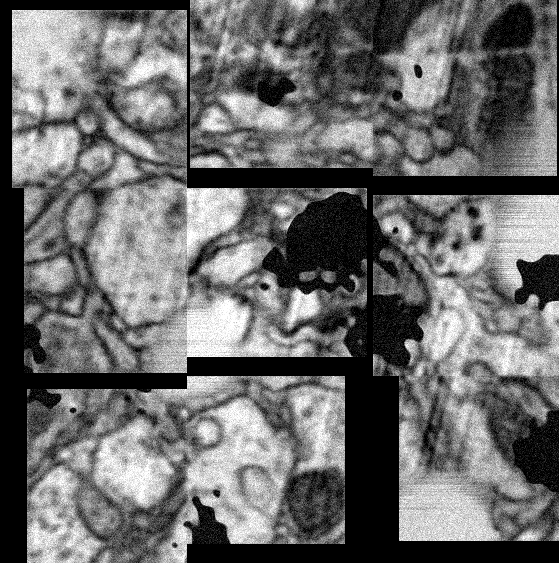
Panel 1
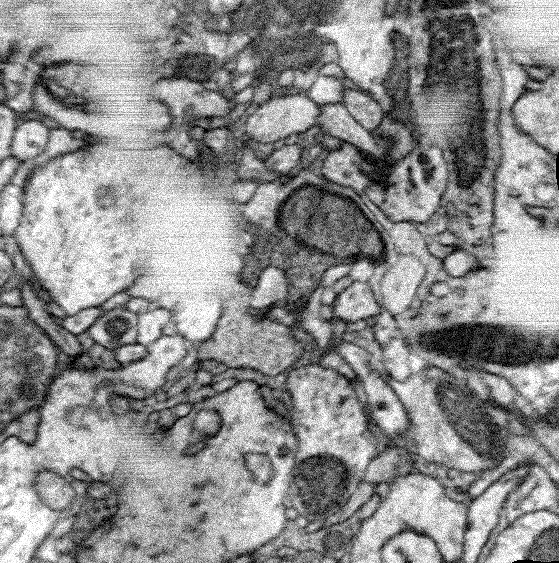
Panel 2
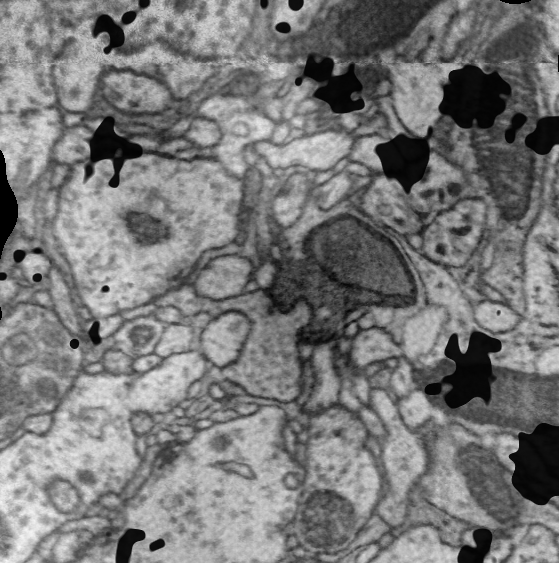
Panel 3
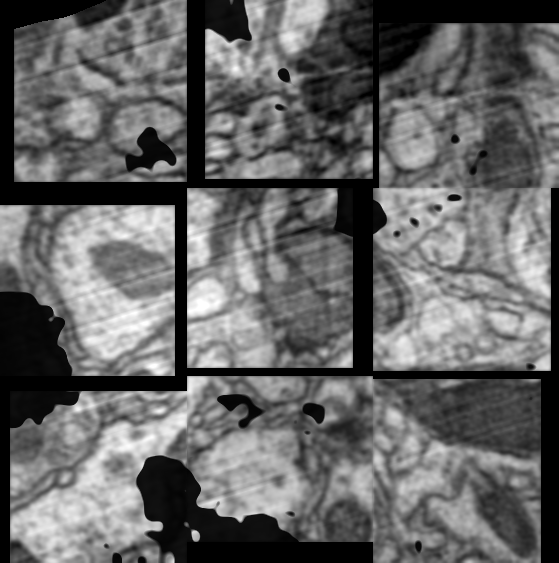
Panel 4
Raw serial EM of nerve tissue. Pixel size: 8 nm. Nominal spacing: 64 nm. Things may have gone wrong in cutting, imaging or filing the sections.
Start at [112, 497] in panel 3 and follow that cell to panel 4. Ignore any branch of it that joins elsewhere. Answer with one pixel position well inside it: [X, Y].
[154, 555]

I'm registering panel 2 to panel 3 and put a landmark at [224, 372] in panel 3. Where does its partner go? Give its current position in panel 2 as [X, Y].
[201, 353]

